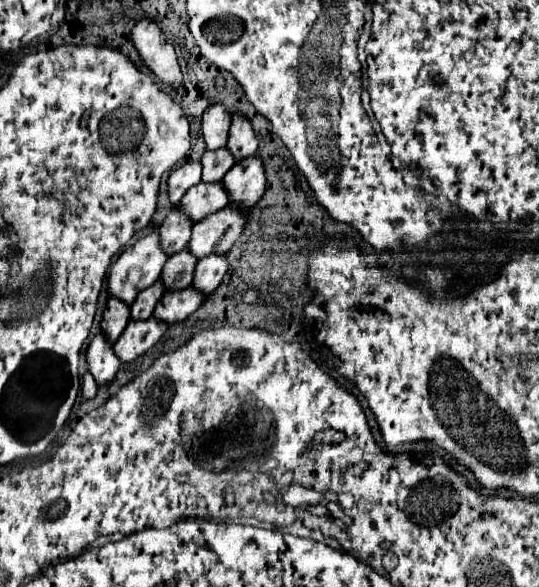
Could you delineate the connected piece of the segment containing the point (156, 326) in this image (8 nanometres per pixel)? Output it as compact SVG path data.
M148 317L144 321L130 319L120 339L114 343L114 351L122 363L134 363L140 355L144 355L150 347L158 343L158 339L166 333L168 323L158 321L156 317Z

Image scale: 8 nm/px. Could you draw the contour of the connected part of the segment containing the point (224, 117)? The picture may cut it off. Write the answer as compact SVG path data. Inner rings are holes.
M212 103L202 117L202 133L206 139L206 149L220 149L228 141L228 129L230 129L230 111L220 105Z

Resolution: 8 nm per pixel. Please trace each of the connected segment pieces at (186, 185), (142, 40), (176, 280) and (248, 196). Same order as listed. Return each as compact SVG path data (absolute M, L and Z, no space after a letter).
M188 161L182 167L176 167L168 177L168 195L170 201L176 205L184 193L202 181L202 163L200 161Z
M140 19L132 29L132 41L152 73L176 89L182 81L180 65L174 53L174 45L164 37L158 25L150 19Z
M188 249L174 253L162 269L162 281L164 281L166 289L182 289L182 287L192 285L196 263L198 263L198 259Z
M260 155L244 157L244 161L234 163L234 167L224 175L224 185L232 193L232 201L240 203L242 209L252 207L260 201L266 189L266 175Z

